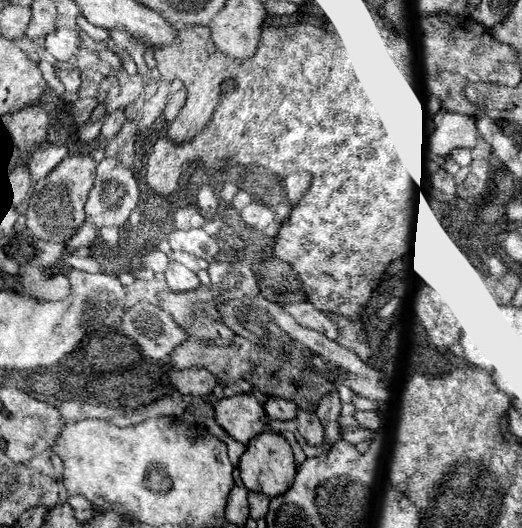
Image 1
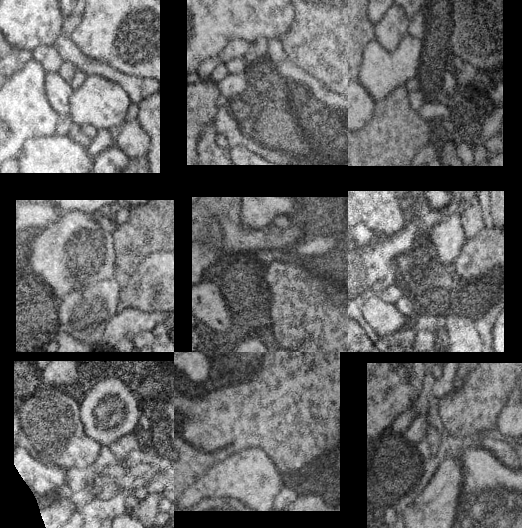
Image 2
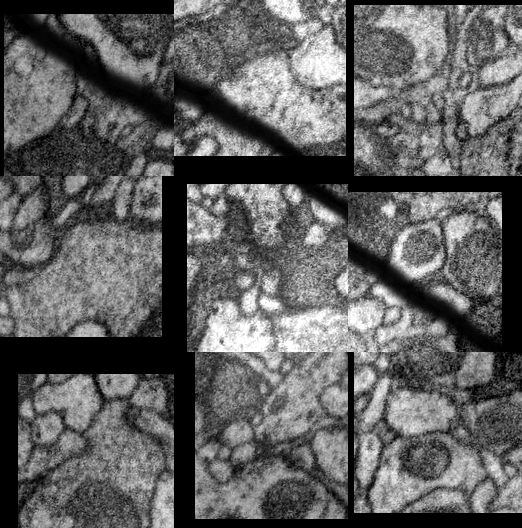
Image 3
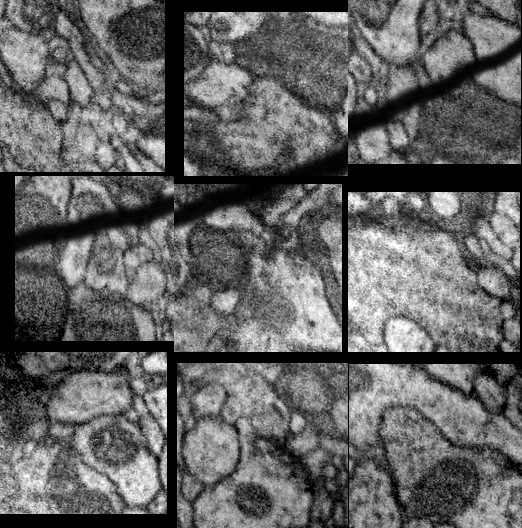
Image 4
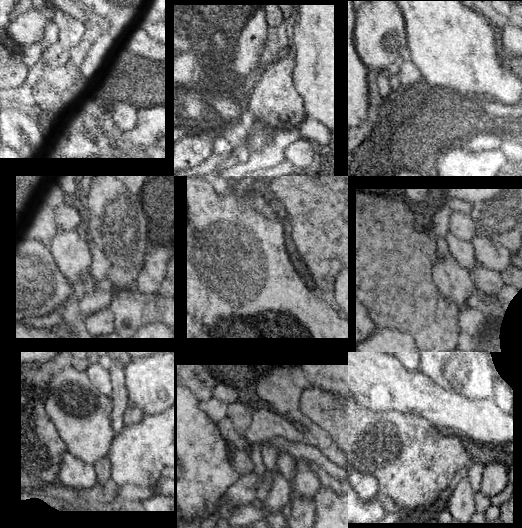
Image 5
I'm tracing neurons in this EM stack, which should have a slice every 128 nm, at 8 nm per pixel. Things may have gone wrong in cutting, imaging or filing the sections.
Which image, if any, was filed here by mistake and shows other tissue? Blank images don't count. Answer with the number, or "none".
none

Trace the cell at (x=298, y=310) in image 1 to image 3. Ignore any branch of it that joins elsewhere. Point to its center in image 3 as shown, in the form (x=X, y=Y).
(x=247, y=342)

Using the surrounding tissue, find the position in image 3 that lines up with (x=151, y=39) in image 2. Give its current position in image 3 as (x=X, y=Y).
(x=271, y=497)

